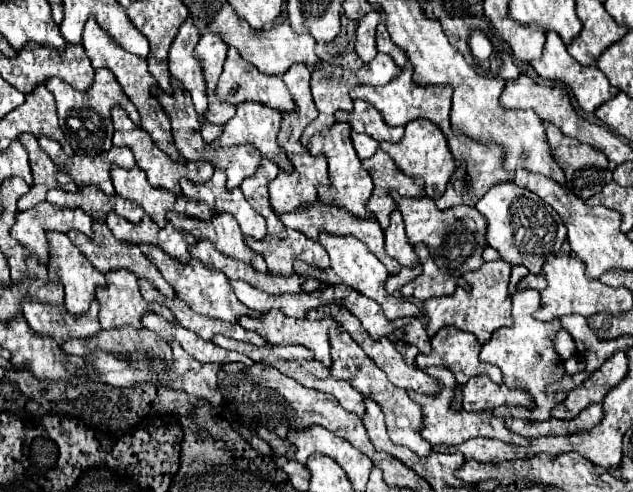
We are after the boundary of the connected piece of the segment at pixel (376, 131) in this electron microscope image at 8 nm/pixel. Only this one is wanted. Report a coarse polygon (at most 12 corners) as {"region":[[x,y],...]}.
{"region":[[355,101],[347,121],[355,133],[389,141],[389,127],[375,107]]}

